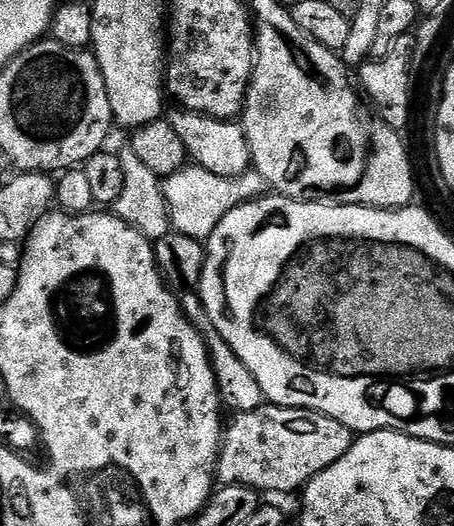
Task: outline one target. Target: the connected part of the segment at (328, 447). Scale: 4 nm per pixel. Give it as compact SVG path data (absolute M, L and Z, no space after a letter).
M265 403L259 410L251 410L250 412L239 412L232 417L234 420L228 421L227 427L223 432L223 439L221 441L221 456L217 459L217 480L222 485L226 484L238 484L239 486L247 486L253 488L256 492L262 494L268 494L268 492L293 492L304 489L305 485L310 480L315 479L320 472L323 472L330 468L335 462L339 462L339 458L343 458L343 454L347 454L347 450L351 450L353 441L355 439L355 433L343 426L343 422L339 422L335 418L330 416L324 416L322 412L312 412L311 410L303 410L302 408L284 408L278 404Z

